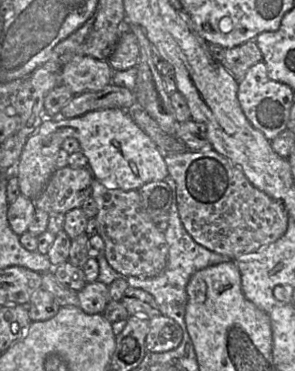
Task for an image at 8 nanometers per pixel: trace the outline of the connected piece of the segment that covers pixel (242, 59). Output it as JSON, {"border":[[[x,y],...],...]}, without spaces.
{"border":[[[253,39],[241,45],[227,48],[221,63],[240,83],[248,69],[263,60],[262,52]]]}

